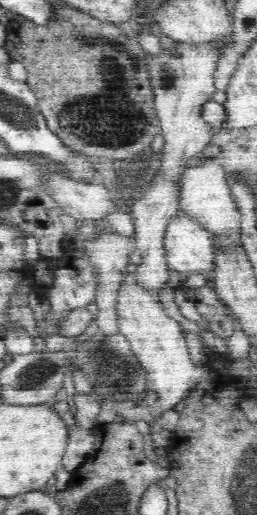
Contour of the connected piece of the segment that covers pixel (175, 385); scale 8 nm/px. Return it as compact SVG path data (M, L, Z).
M133 273L123 274L117 295L117 323L119 332L126 338L130 346L130 352L134 358L139 358L143 370L151 370L149 374L144 374L144 385L149 390L157 392L157 404L123 404L119 410L119 416L129 418L135 423L137 420L149 420L157 416L159 412L167 412L167 408L174 408L175 404L181 402L189 390L205 378L205 373L197 367L191 357L189 357L189 348L185 342L184 330L179 322L175 322L165 313L159 298L153 297L149 289L143 289L137 285L137 278Z

